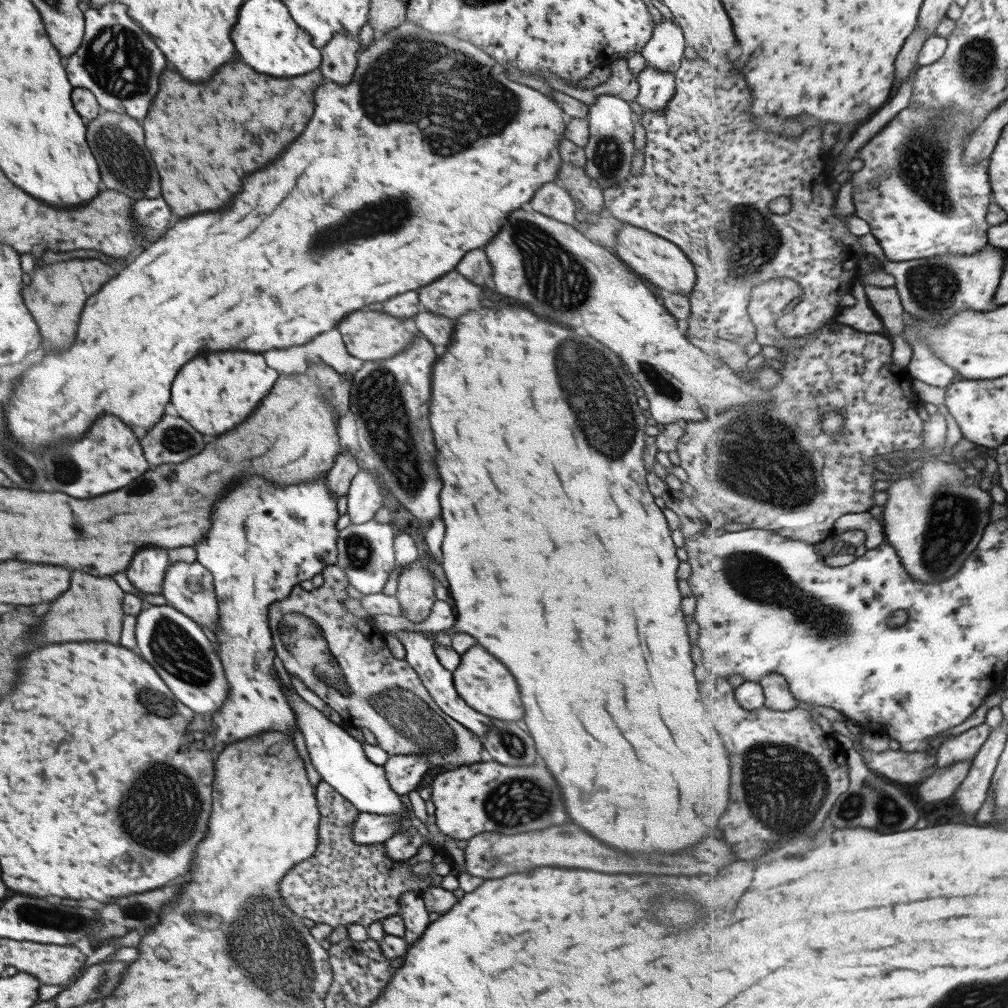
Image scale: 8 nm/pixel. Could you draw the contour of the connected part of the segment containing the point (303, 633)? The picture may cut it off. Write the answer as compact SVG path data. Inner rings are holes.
M327 565L321 573L321 586L309 591L301 589L299 585L294 586L287 598L269 605L267 616L273 650L275 656L281 660L285 672L289 676L295 676L301 683L305 682L305 687L333 709L344 723L370 730L377 746L388 756L423 755L431 766L444 766L445 771L479 762L481 738L439 710L423 683L419 682L413 668L404 659L396 660L391 656L383 639L383 632L372 622L345 609L341 602L348 597L345 590L350 584L343 569L337 565Z

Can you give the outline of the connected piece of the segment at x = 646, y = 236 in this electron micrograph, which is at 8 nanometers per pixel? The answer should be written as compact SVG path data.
M620 222L615 232L614 252L616 257L628 268L643 279L654 291L665 290L671 294L688 294L695 282L694 266L675 244L651 234L647 230Z

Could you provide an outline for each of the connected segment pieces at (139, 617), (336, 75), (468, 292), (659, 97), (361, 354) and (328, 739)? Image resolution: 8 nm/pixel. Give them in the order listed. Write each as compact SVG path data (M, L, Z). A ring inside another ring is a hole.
M145 605L136 616L135 651L151 665L173 696L193 713L213 715L228 695L228 684L223 676L211 640L196 622L169 605Z
M335 33L329 42L320 48L319 72L329 81L344 85L350 81L353 70L356 67L355 52L359 50L359 39Z
M449 271L417 289L417 299L425 311L457 318L479 308L479 288L458 271Z
M645 66L637 74L636 81L638 82L638 93L634 101L643 108L643 111L662 111L674 93L674 75L670 72L661 72L653 67Z
M359 309L350 312L343 322L337 324L337 332L345 342L346 351L362 361L374 361L392 357L406 349L410 340L415 336L403 327L405 318L395 318L381 311Z
M281 684L281 692L291 711L295 713L296 728L303 735L309 756L309 762L320 776L320 781L335 789L346 801L349 801L360 813L389 815L397 824L394 835L410 827L407 822L409 809L399 801L399 795L387 784L382 766L371 763L361 749L361 743L351 737L344 726L329 721L319 710L311 707L292 688Z

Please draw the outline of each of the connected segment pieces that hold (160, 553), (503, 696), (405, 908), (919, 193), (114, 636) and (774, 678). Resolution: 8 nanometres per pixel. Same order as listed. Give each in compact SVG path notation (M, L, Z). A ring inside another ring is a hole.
M143 546L133 554L131 564L124 572L130 584L141 594L160 594L163 575L168 563L164 548Z
M476 644L459 656L459 665L451 673L451 682L467 707L473 708L479 714L509 722L523 718L518 684L509 674L509 669L481 646Z
M404 892L399 897L399 910L397 915L401 916L404 924L404 935L402 938L407 945L413 944L429 924L429 914L425 910L422 898L414 892Z
M910 103L860 150L859 158L864 165L851 176L855 215L871 225L872 235L888 260L916 261L947 253L972 255L989 246L991 226L986 218L993 191L988 164L965 166L964 152L969 144L966 128L970 122L972 119L967 115L951 109L928 109Z
M71 572L69 588L51 602L47 614L43 616L41 630L35 636L37 644L51 644L51 642L81 642L81 640L101 640L113 645L119 645L119 633L124 612L122 598L124 592L113 582L111 576L93 578L83 572ZM89 636L105 636L105 638L89 638Z
M767 674L760 684L764 688L767 708L779 712L797 710L799 702L791 692L790 683L781 674Z

